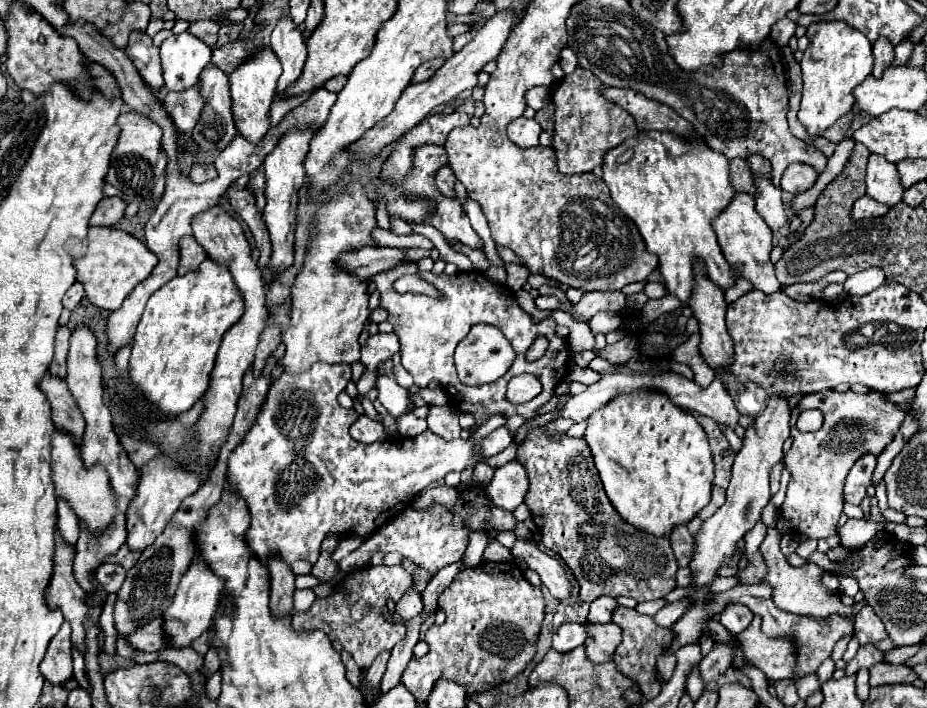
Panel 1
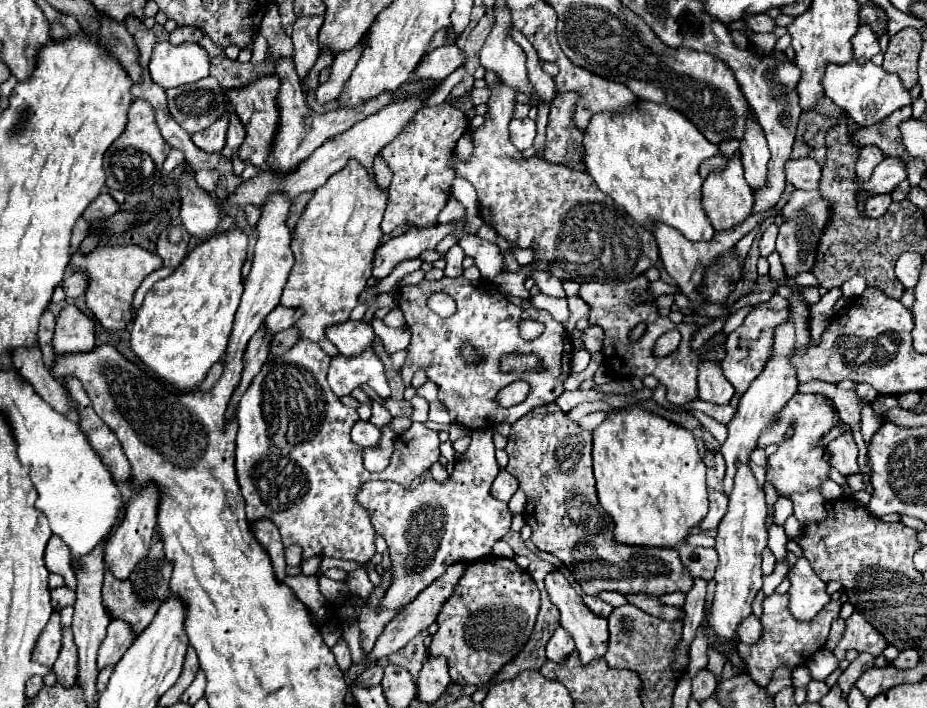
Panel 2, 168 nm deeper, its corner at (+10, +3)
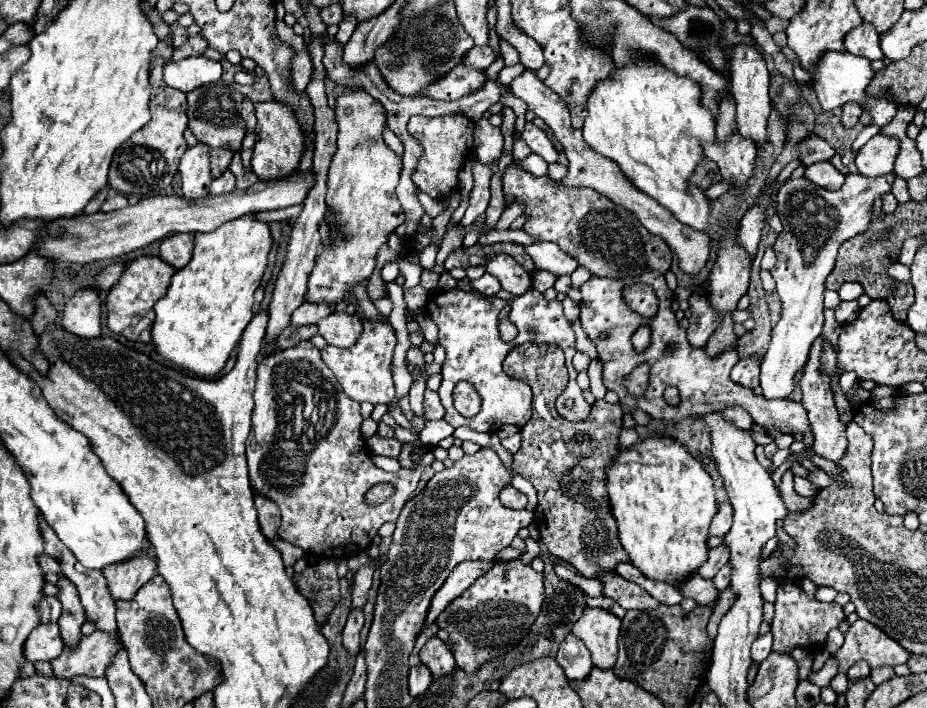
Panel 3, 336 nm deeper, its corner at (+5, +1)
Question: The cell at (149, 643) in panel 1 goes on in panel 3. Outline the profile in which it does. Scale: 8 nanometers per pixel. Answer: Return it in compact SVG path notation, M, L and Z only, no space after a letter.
M94 631L88 637L82 637L78 647L68 651L64 647L62 655L52 661L52 671L56 677L70 679L72 675L104 677L108 665L124 649L118 635L106 631Z

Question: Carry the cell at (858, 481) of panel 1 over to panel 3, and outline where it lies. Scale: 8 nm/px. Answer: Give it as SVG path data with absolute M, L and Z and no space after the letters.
M816 339L814 347L812 347L812 355L804 367L804 377L800 379L800 389L802 389L802 403L808 411L808 419L812 423L812 431L816 435L816 441L812 445L812 449L832 461L832 463L840 463L842 457L846 455L846 447L848 447L848 441L846 441L846 425L840 421L840 413L834 405L834 395L830 391L830 383L828 379L820 379L818 375L818 365L820 365L820 339Z

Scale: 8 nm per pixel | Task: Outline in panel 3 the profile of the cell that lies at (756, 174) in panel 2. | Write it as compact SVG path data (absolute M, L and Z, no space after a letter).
M736 45L734 57L728 61L728 73L730 73L730 95L734 97L738 105L736 123L738 133L742 137L750 137L756 143L758 151L764 151L766 147L766 129L768 129L768 117L770 117L770 97L768 97L768 83L770 75L766 69L766 61L762 53L748 45Z

